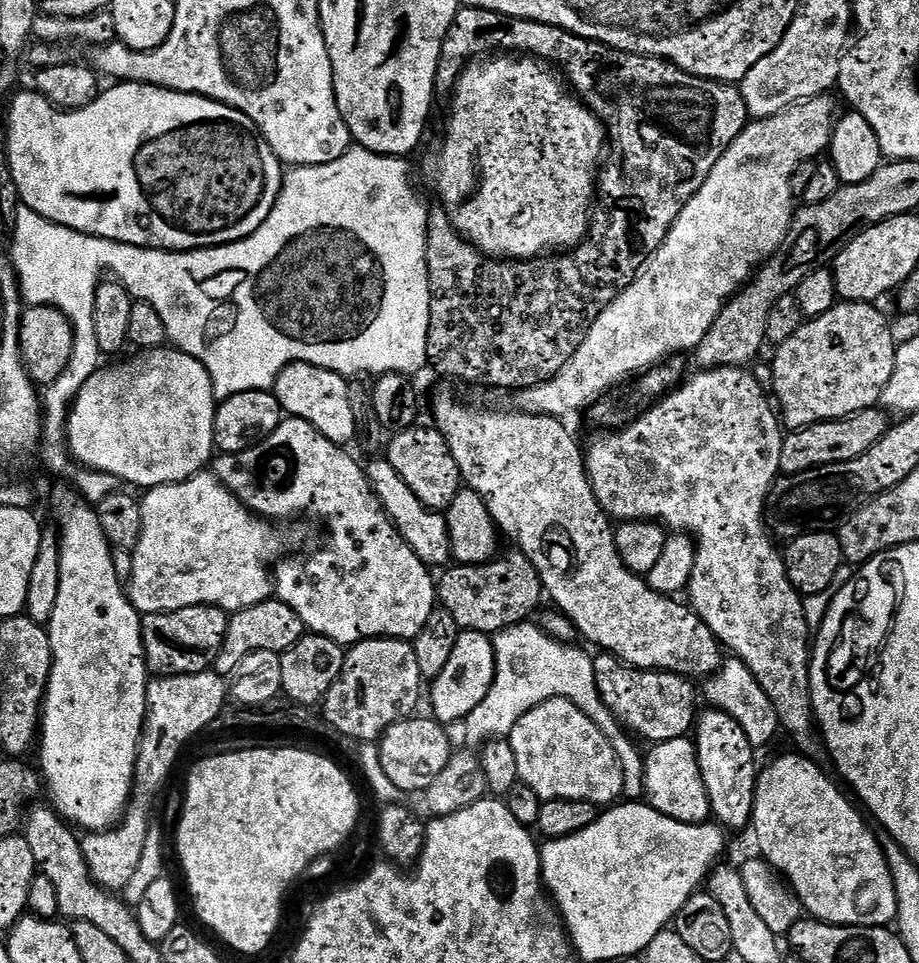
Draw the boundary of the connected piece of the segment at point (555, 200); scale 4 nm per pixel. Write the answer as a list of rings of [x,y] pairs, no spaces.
[[[496,54],[493,60],[480,60],[477,64],[469,63],[460,77],[456,80],[456,89],[452,94],[458,104],[468,101],[468,109],[452,108],[448,112],[448,129],[444,132],[444,145],[440,148],[440,169],[436,172],[436,188],[440,191],[440,200],[444,203],[443,215],[447,223],[475,251],[485,258],[491,258],[497,262],[532,262],[545,254],[555,253],[557,250],[572,250],[585,243],[584,235],[588,232],[588,219],[592,216],[592,195],[595,197],[598,192],[598,168],[596,163],[604,152],[604,132],[606,124],[595,111],[592,112],[579,100],[579,95],[571,96],[564,89],[565,81],[556,80],[547,63],[533,58],[528,54]]]

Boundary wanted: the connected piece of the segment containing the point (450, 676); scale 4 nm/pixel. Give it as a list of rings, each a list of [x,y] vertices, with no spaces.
[[[461,631],[452,641],[450,659],[431,681],[432,712],[439,723],[451,726],[467,721],[468,715],[490,694],[496,672],[496,646],[493,637],[486,632]]]

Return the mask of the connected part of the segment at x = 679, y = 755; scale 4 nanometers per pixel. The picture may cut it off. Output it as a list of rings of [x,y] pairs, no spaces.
[[[687,737],[670,739],[653,745],[650,750],[643,761],[647,803],[664,816],[684,824],[705,823],[711,815],[711,808],[697,762],[695,743]]]

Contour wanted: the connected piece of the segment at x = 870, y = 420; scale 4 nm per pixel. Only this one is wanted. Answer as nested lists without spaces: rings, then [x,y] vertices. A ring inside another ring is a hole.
[[[875,408],[857,412],[841,420],[827,420],[789,431],[782,446],[781,473],[797,476],[799,472],[809,471],[811,468],[824,468],[827,464],[846,462],[866,454],[866,450],[875,446],[888,430],[890,421],[887,418],[889,419],[885,411]]]

